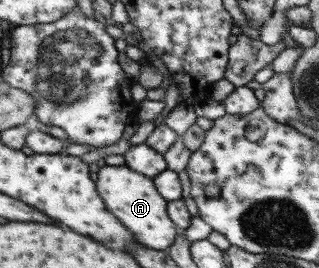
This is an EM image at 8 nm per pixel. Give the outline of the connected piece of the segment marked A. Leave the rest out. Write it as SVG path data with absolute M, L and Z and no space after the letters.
M105 164L100 167L97 175L97 182L94 187L99 192L109 211L117 215L117 219L135 235L135 239L149 249L157 251L166 250L173 245L178 227L168 216L166 205L168 201L157 191L151 178L141 175L133 168L125 164L120 166L111 166Z

